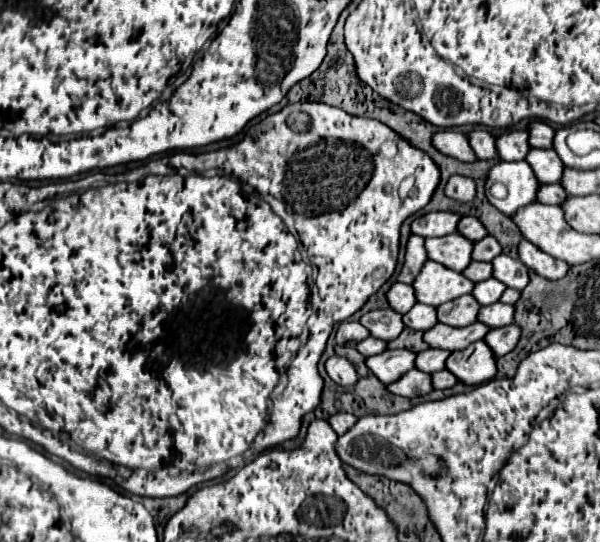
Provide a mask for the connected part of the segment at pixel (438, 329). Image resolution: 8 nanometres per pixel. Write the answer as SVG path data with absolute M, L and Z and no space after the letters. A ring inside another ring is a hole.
M474 322L464 328L454 328L446 324L436 324L432 330L426 330L424 340L432 348L444 348L444 350L464 350L472 342L484 340L484 336L490 332L488 326L482 326L482 322Z

